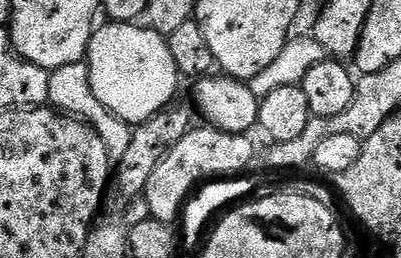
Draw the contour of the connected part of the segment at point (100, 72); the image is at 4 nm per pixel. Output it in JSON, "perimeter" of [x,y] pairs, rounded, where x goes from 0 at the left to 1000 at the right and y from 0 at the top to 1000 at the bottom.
{"perimeter":[[[264,85],[264,105],[244,101],[232,128],[232,155],[222,167],[217,256],[222,310],[237,376],[257,411],[302,457],[309,477],[339,484],[367,469],[387,438],[434,395],[441,368],[441,306],[446,279],[436,236],[426,221],[414,140],[374,112],[369,101],[342,89]]]}

